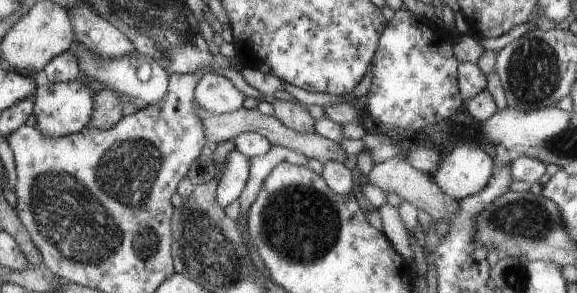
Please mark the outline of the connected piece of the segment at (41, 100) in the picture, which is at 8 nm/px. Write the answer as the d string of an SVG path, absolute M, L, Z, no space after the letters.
M80 80L37 86L33 96L32 114L36 118L34 126L37 126L50 139L57 139L82 131L88 126L94 112L94 94L95 92L85 83L81 83Z

